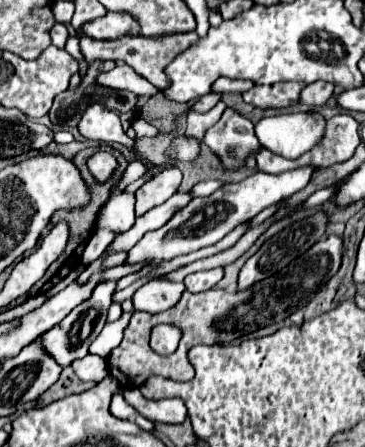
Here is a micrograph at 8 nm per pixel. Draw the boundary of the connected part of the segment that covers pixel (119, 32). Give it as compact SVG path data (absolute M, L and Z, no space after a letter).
M108 11L106 15L84 23L78 29L78 33L80 35L86 35L90 39L112 41L112 39L118 39L118 37L140 35L140 25L138 25L138 19L134 15L130 15L130 13Z

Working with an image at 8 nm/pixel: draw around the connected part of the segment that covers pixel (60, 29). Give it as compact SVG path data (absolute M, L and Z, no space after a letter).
M56 23L54 29L50 29L50 37L52 37L52 43L56 47L64 47L66 43L66 37L68 37L68 29L64 23Z

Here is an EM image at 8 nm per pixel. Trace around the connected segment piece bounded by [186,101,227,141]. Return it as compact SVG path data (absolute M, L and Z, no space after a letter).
M220 101L206 113L189 111L186 115L186 135L202 141L206 129L210 129L220 119L220 115L224 113L224 109L226 108L227 106Z

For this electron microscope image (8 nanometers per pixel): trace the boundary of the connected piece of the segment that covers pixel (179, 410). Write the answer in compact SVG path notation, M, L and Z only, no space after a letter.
M122 389L124 399L146 419L160 423L182 423L186 419L186 405L180 399L160 399L150 401L142 397L140 389Z

